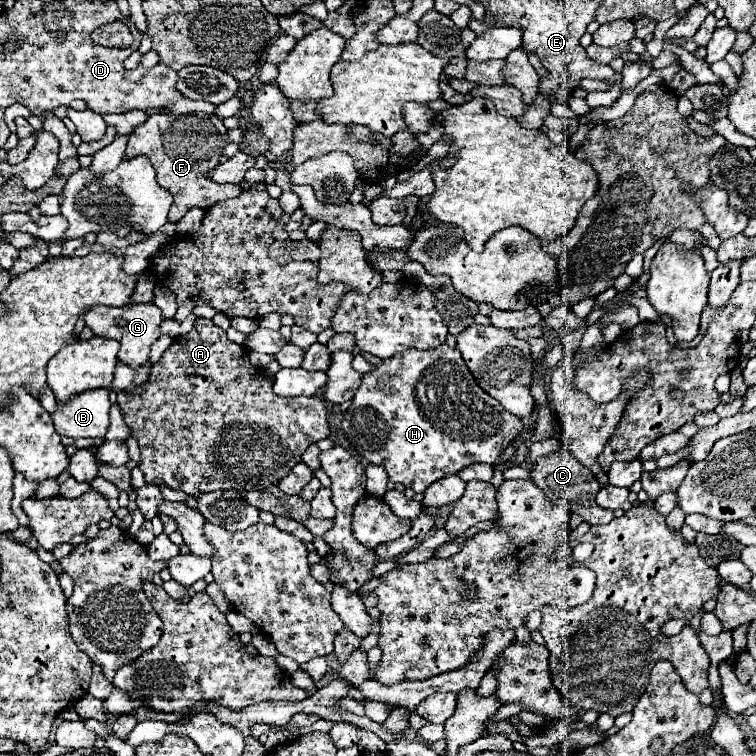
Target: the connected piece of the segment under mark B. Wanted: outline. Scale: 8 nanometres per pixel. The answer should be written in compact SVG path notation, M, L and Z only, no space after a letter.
M89 390L69 398L51 414L57 434L69 438L97 438L107 432L109 414L109 390Z

